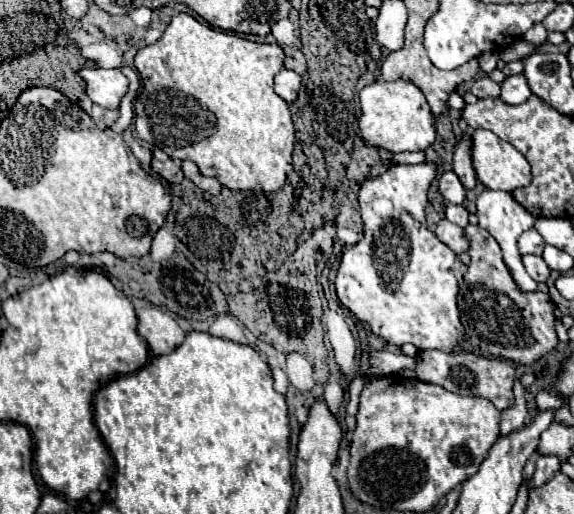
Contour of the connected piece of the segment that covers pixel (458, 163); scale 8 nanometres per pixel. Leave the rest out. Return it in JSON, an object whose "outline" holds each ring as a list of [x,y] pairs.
{"outline":[[[469,135],[463,137],[463,141],[455,147],[455,155],[453,155],[453,171],[459,177],[459,181],[463,183],[465,189],[473,189],[477,183],[473,165],[471,165],[471,141]]]}

